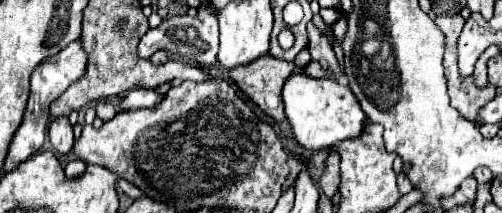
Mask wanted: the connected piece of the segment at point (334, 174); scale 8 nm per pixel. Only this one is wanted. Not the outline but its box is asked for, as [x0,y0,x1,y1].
[320,149,340,197]

